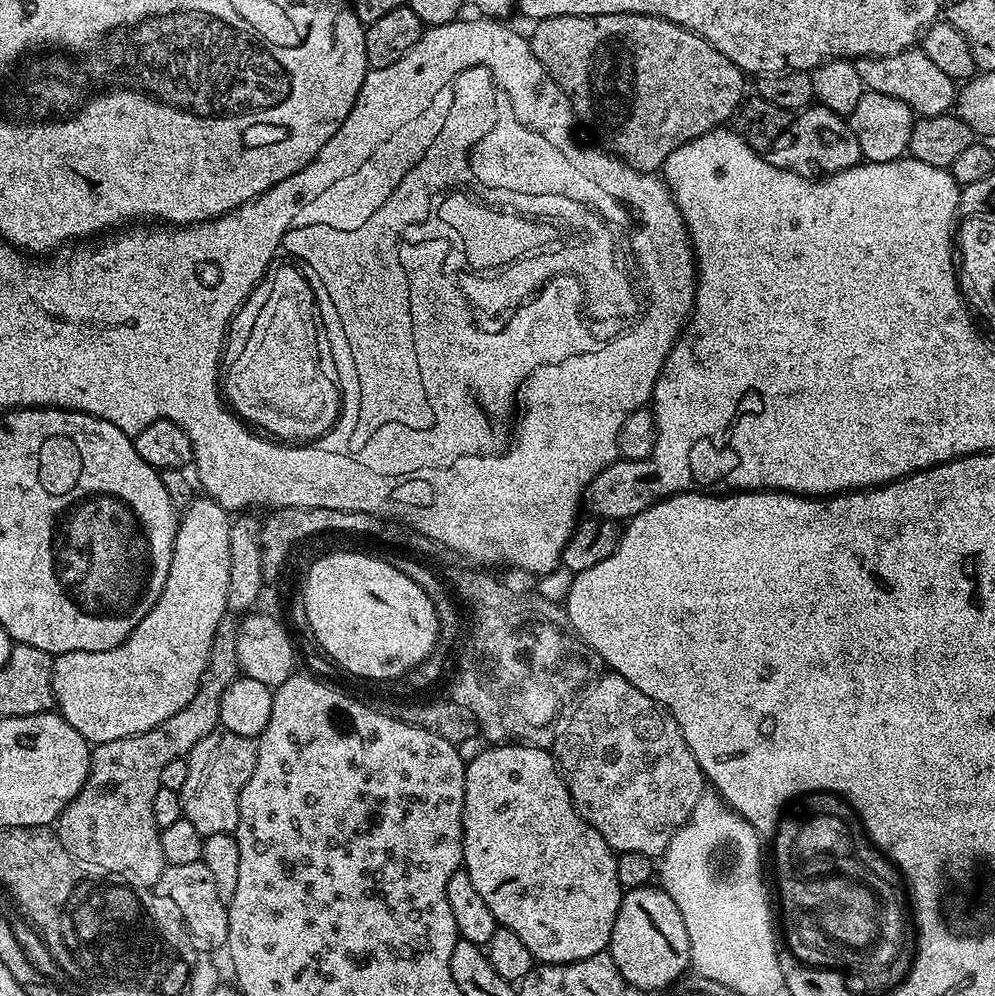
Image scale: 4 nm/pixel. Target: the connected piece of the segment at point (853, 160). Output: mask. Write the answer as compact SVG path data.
M809 106L793 119L792 125L768 149L766 159L774 166L800 176L820 178L825 174L841 172L861 163L858 138L854 138L852 125L837 112L819 106Z

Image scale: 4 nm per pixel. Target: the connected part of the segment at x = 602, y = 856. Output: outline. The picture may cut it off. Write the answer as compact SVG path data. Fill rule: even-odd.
M500 742L495 746L487 746L478 758L466 764L464 770L464 863L463 871L470 874L470 882L474 882L474 890L482 894L482 902L490 906L490 914L494 914L497 925L514 930L526 950L530 950L533 961L541 964L569 964L582 958L590 958L594 954L605 951L610 942L610 934L614 930L614 918L618 914L622 889L618 882L616 869L617 853L594 826L590 826L580 817L580 811L574 806L572 795L560 776L556 766L555 755L548 748L537 748L523 742Z

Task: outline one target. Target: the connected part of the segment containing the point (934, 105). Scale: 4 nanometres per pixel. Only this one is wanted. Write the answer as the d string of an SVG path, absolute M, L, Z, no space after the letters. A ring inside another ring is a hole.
M913 46L904 52L889 56L862 56L855 61L858 78L862 78L865 89L878 94L890 94L912 108L917 117L942 116L953 111L958 100L957 81L951 80L920 47Z

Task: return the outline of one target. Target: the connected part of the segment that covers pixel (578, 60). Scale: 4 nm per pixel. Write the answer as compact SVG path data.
M642 14L563 16L562 18L546 18L539 21L533 28L536 29L530 32L530 43L534 50L534 58L538 58L538 62L542 62L542 66L548 71L550 78L556 80L562 91L572 101L573 117L580 124L581 122L584 123L601 140L597 141L607 151L618 157L619 160L624 160L631 168L636 168L639 172L655 173L657 170L663 169L666 158L671 152L678 150L678 146L682 146L702 134L712 132L715 128L727 125L729 123L728 119L731 116L733 119L734 116L733 109L731 112L728 109L728 104L733 104L733 106L739 105L746 96L746 93L744 93L745 73L741 72L738 66L734 66L734 62L730 62L730 58L726 58L726 54L717 52L714 46L710 46L710 42L706 42L698 34L694 34L674 22L663 20L657 16L643 16Z

